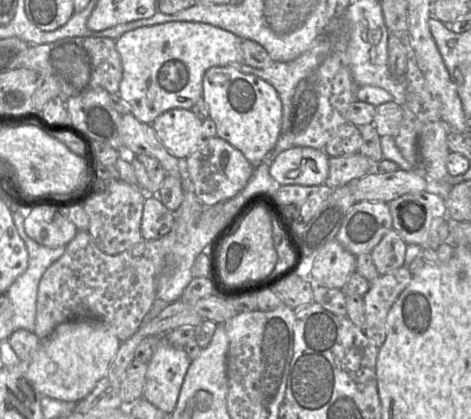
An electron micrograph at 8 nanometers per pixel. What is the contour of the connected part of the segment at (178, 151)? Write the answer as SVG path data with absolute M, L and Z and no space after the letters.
M170 109L151 126L166 149L178 159L189 157L205 139L202 121L191 109Z

